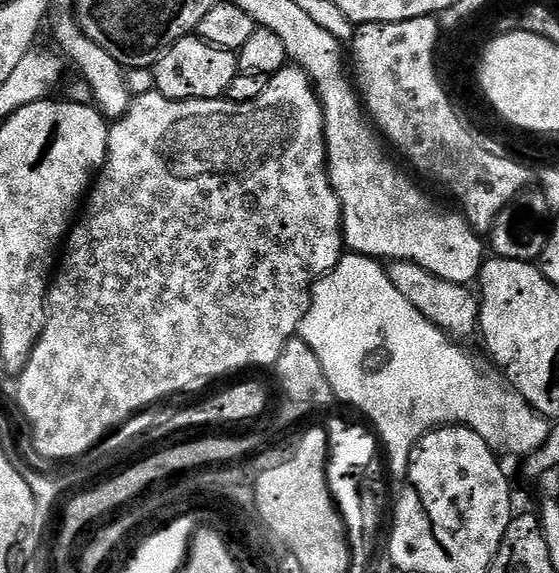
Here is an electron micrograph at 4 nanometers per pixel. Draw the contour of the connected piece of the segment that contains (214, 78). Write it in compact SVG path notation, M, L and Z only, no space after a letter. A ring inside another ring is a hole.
M192 34L181 38L157 61L153 69L155 89L170 100L218 100L226 97L229 82L239 73L236 53L213 46Z

